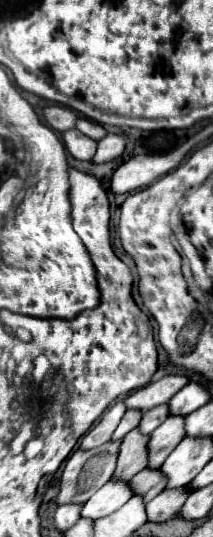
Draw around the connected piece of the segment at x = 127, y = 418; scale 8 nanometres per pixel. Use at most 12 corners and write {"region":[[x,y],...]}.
{"region":[[125,411],[111,441],[123,439],[139,425],[139,411]]}

